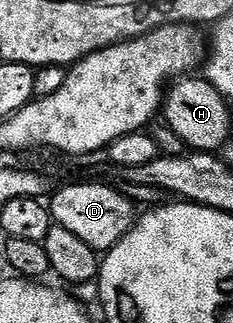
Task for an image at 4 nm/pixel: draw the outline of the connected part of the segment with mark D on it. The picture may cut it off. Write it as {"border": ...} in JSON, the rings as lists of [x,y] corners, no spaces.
{"border":[[[67,184],[64,188],[58,188],[54,189],[49,200],[52,221],[58,227],[77,234],[77,238],[86,242],[94,252],[106,254],[134,228],[137,211],[134,202],[125,193],[107,184]]]}

